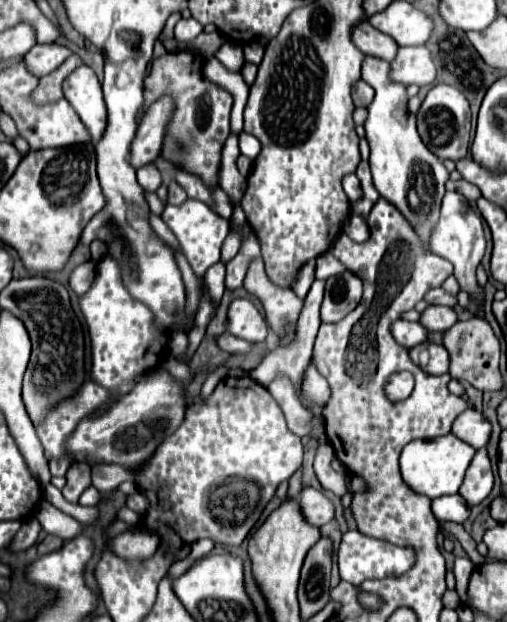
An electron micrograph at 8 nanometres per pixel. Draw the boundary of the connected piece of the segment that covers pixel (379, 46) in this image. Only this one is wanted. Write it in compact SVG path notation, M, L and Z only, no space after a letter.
M362 21L358 27L354 27L352 37L354 37L354 45L364 55L370 55L370 57L376 57L376 59L384 59L388 63L392 63L396 59L398 43L394 43L394 39L390 39L384 33L380 33L378 29L370 27L368 21Z

